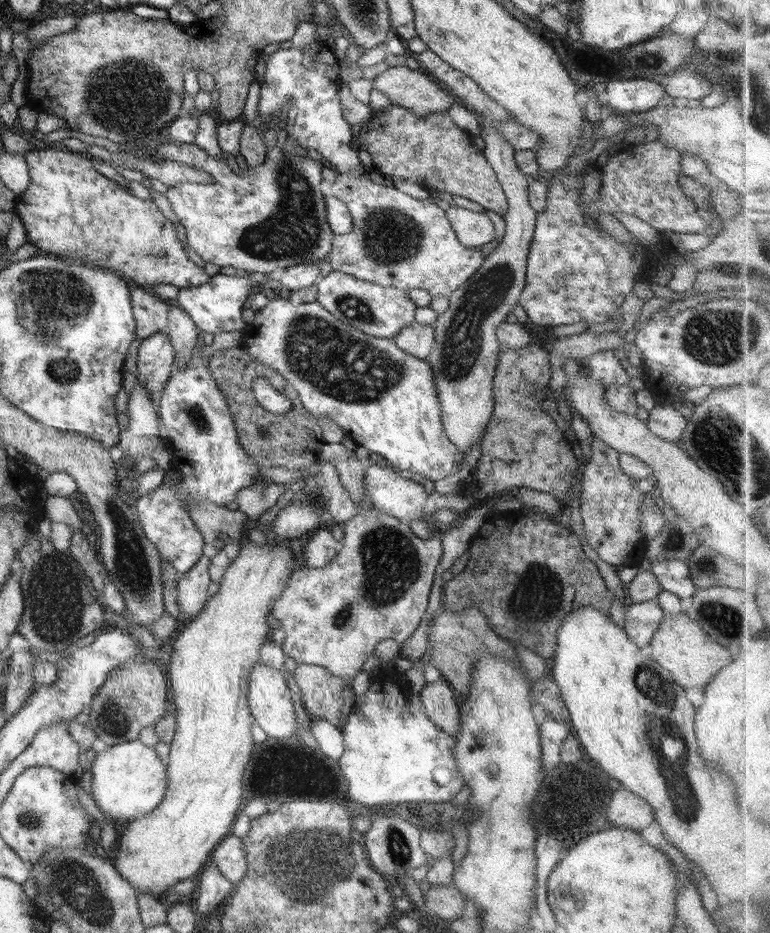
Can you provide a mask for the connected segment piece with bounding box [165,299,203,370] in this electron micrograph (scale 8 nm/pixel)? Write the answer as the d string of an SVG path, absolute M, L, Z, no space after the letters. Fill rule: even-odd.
M175 299L165 300L169 309L169 326L165 333L170 337L175 357L174 370L180 370L190 362L193 350L201 343L203 332L196 323L182 310Z

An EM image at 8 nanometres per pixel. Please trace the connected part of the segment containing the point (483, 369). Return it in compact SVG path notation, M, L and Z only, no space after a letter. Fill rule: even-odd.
M482 115L481 137L484 140L482 154L490 164L494 173L504 189L509 204L505 220L505 235L499 245L491 252L484 261L484 264L475 272L458 290L450 296L450 308L444 314L438 315L432 327L435 332L435 343L427 361L430 363L434 373L435 387L438 391L438 398L441 404L442 424L451 443L454 443L465 456L470 446L481 440L485 433L486 425L490 420L495 405L493 393L493 378L503 351L503 346L497 337L497 326L512 314L512 310L519 302L520 295L525 287L525 274L527 269L527 256L533 239L533 232L536 226L538 212L534 211L528 203L528 179L529 177L518 169L514 159L515 149L502 136L495 125L495 121L486 115Z

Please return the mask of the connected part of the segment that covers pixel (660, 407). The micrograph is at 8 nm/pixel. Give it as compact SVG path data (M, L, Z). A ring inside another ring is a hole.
M658 403L649 412L647 427L656 435L674 443L680 443L680 438L686 425L688 417L682 416L673 404Z

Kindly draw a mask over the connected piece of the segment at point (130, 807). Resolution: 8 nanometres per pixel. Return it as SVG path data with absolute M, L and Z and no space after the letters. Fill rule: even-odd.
M139 738L114 744L110 751L98 751L92 768L93 796L116 824L133 821L150 814L166 792L167 768L154 747L146 746Z

